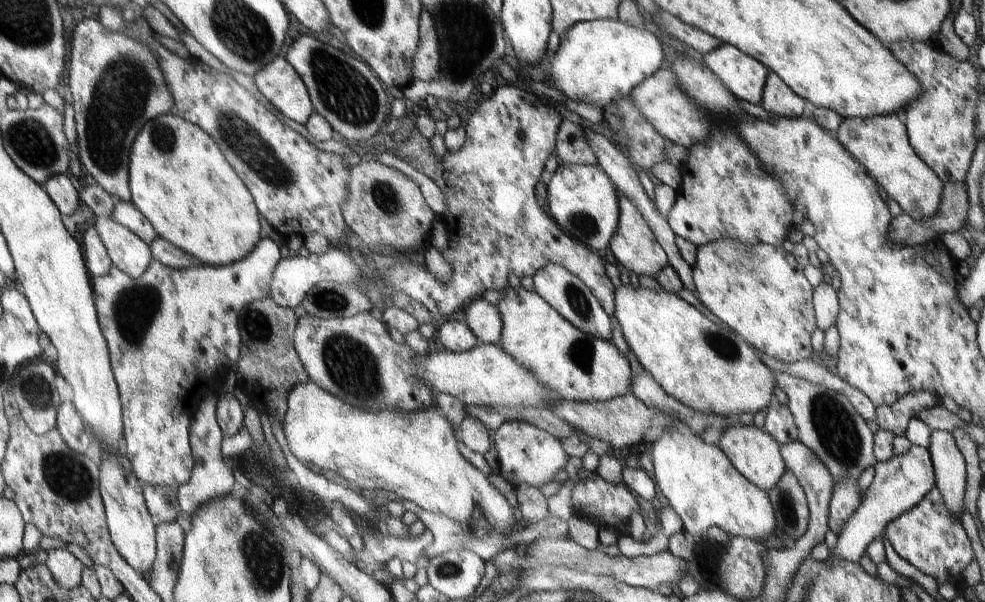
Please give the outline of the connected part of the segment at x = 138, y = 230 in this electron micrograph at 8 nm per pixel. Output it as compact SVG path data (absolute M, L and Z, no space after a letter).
M116 200L113 212L109 217L120 227L132 232L140 238L146 245L150 245L158 236L154 228L144 219L144 216L133 206L132 202L126 203Z

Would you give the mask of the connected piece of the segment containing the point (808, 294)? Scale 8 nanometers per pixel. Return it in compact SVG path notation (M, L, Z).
M731 239L718 240L698 247L692 273L698 300L718 320L744 338L747 344L784 363L811 359L815 355L811 344L812 334L817 328L813 308L814 288L792 253L765 243L745 244Z

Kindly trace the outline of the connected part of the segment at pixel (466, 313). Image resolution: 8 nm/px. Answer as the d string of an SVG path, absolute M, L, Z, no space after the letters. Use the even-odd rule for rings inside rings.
M476 300L465 307L459 314L470 328L470 331L479 339L480 343L498 345L503 332L503 321L500 312L494 304L486 300Z

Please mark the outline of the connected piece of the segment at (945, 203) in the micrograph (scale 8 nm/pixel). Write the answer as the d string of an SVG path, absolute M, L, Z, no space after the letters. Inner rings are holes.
M964 182L944 184L943 196L938 211L928 219L913 220L906 212L902 212L891 221L889 235L895 247L900 245L926 245L930 241L941 239L946 233L960 232L969 221L969 195Z

